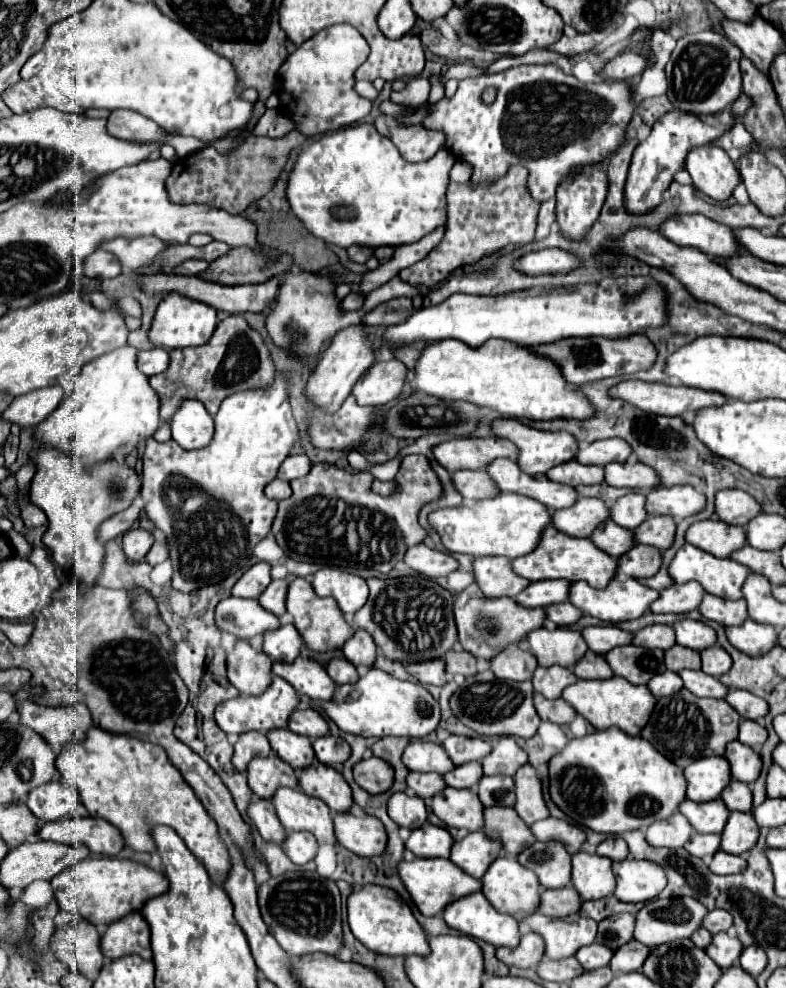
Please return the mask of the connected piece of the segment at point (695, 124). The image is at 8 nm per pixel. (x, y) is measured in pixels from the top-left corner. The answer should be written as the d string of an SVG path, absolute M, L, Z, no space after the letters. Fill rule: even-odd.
M671 111L663 115L651 129L649 137L637 145L627 183L625 183L625 195L623 195L623 205L627 205L629 213L649 213L655 209L659 201L663 201L663 193L667 185L673 183L673 177L677 171L685 167L687 153L695 147L709 145L717 137L721 137L727 129L733 125L733 115L731 111L723 111L717 115L691 115L683 111Z

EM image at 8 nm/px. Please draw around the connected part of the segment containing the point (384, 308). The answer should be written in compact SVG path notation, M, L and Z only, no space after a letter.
M397 297L391 299L379 307L375 307L371 313L365 315L365 325L397 325L403 323L413 313L413 305L409 297Z

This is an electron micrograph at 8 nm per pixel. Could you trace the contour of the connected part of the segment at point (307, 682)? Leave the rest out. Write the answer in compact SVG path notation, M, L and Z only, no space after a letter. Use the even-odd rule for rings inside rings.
M297 657L293 663L275 661L273 675L279 675L285 681L289 681L299 695L307 695L319 701L331 701L337 687L317 661L303 657Z

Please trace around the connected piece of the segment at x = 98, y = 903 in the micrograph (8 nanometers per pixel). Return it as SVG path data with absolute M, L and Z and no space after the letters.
M89 857L67 867L57 877L53 877L51 887L59 903L59 909L79 915L81 919L87 919L93 925L99 925L99 923L109 925L111 921L125 917L127 913L141 911L141 907L149 899L167 893L169 881L165 875L153 871L151 867L129 861L129 859Z

